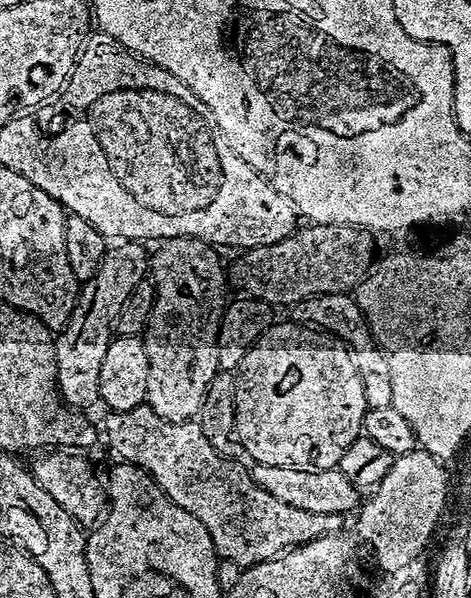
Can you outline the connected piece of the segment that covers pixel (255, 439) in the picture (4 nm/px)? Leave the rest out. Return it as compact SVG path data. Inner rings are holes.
M299 322L273 323L250 346L236 377L236 429L249 461L290 470L321 472L336 468L346 446L362 435L369 406L357 357L348 345Z

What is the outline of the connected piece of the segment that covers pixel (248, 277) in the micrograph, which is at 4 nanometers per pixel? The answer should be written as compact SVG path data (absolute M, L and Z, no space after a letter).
M309 223L304 227L301 227L295 234L287 236L282 242L274 242L270 246L249 248L241 255L244 257L236 264L236 280L248 291L245 293L251 299L262 300L265 304L273 306L279 306L279 304L295 306L304 300L322 294L351 293L373 271L373 233L363 228L352 228L349 224Z

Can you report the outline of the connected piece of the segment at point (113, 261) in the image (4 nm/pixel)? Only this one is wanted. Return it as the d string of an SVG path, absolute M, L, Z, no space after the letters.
M122 242L115 246L105 251L95 276L81 287L68 324L55 339L56 380L60 396L72 410L85 410L99 403L100 370L114 336L115 323L150 268L149 253L146 254L141 243Z

